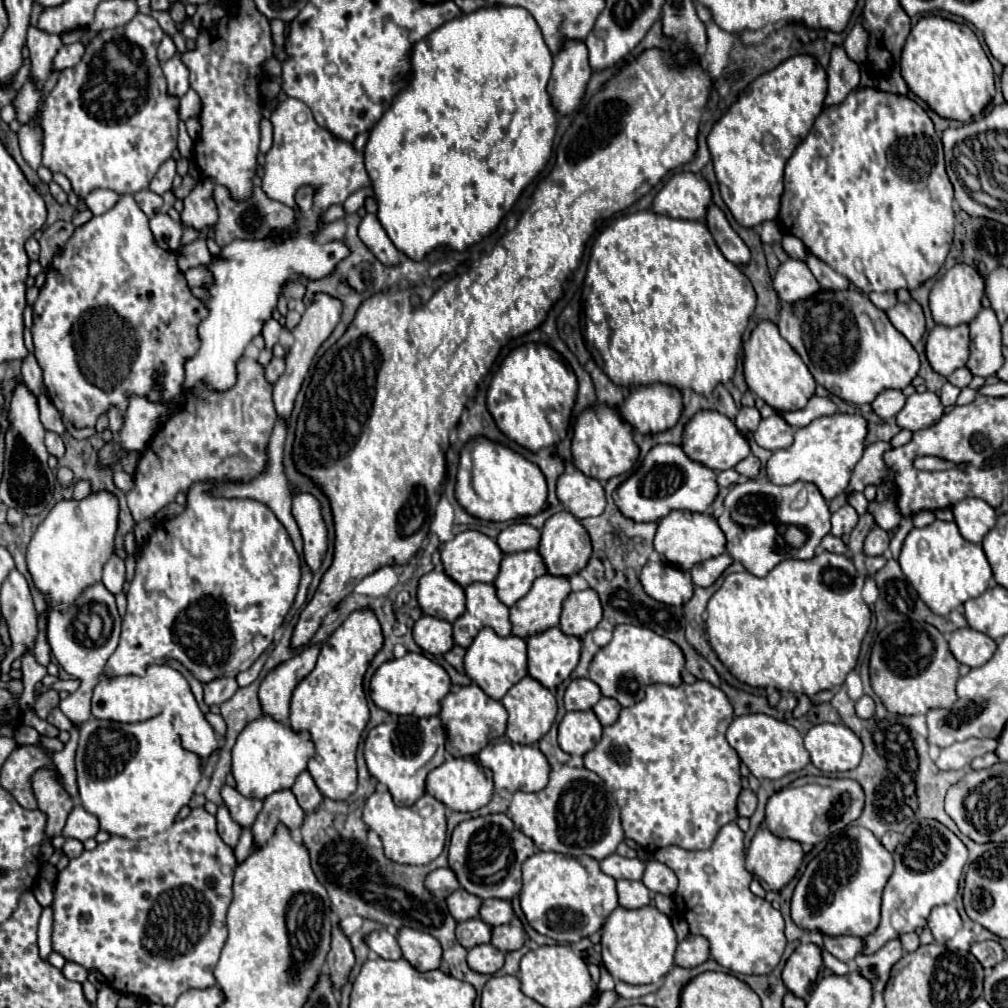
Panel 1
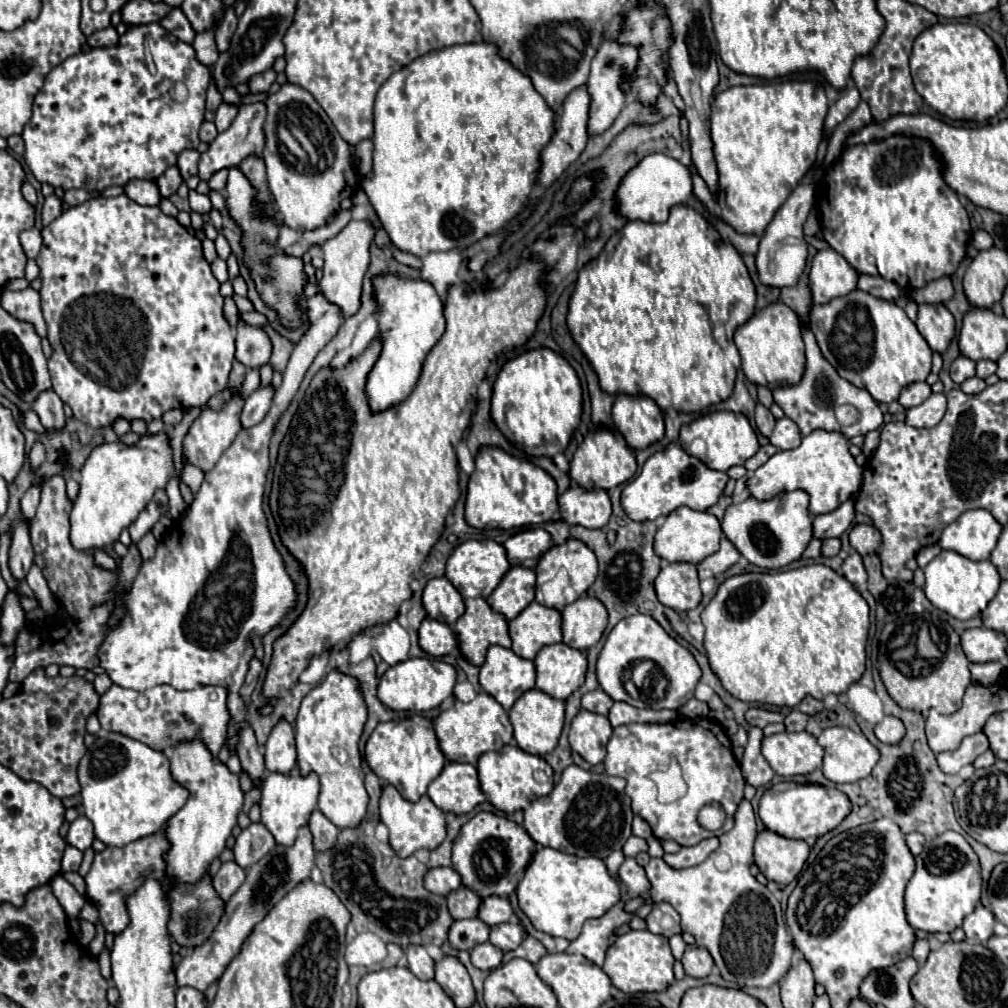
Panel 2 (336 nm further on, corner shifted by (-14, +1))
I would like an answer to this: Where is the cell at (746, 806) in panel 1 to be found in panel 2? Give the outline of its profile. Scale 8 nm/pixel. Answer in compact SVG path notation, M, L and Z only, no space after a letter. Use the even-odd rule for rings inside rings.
M751 727L749 743L747 743L745 753L743 753L741 761L739 761L745 781L749 785L753 785L753 787L767 785L773 779L773 771L771 771L769 763L761 755L761 739L763 737L763 731L759 727Z

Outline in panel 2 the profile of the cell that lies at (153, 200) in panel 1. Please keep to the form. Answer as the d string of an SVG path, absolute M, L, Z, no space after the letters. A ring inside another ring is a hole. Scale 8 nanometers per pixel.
M177 167L167 169L167 173L163 173L163 177L159 177L159 181L157 181L161 197L171 197L173 193L177 193L181 183L183 183L183 179L179 177L179 169Z

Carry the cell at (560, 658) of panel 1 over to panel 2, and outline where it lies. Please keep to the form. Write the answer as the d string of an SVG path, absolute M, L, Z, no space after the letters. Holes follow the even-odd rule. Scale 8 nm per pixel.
M565 643L545 645L537 657L537 689L565 701L585 681L587 657L583 651L573 649Z

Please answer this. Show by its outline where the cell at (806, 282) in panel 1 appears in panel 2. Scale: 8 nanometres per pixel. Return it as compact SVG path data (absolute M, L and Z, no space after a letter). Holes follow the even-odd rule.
M833 249L817 251L811 261L809 289L813 303L827 303L835 297L847 295L855 289L859 273Z

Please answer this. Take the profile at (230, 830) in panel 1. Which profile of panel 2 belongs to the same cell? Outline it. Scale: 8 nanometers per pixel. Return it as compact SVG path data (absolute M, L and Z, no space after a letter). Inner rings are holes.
M227 861L221 865L221 869L213 877L215 891L223 901L229 901L229 897L241 887L245 881L245 869L237 865L237 861Z

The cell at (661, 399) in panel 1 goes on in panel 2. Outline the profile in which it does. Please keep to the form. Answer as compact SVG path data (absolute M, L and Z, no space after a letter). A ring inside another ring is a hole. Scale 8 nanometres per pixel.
M617 395L613 421L631 449L645 449L665 435L663 413L659 405L645 395Z

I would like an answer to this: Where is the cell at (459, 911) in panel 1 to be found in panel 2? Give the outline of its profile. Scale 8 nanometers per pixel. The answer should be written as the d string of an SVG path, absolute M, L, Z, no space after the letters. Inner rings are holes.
M461 885L459 889L447 895L447 905L453 919L471 919L471 917L477 917L481 897L471 889L467 889L465 885Z

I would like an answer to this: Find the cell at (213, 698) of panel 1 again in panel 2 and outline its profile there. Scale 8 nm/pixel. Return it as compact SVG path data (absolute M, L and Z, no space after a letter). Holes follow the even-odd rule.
M111 685L111 689L101 697L97 717L105 731L117 731L129 735L159 751L171 749L171 745L179 741L187 741L191 727L193 735L203 737L203 741L207 741L207 747L215 755L219 753L225 741L227 725L231 721L231 713L227 709L227 689L213 685L199 687L193 691L177 691L171 689L169 685L157 685L145 689L143 693Z

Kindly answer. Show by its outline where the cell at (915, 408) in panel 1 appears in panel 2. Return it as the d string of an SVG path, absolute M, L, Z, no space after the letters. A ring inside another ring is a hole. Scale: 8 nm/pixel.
M931 393L921 405L907 409L905 423L911 427L935 427L947 411L947 399L943 393Z

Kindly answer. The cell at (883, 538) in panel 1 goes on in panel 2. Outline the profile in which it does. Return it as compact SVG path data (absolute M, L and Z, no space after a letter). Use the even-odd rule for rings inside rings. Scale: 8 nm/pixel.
M855 525L849 533L849 541L859 555L871 555L881 547L881 533L873 525Z

